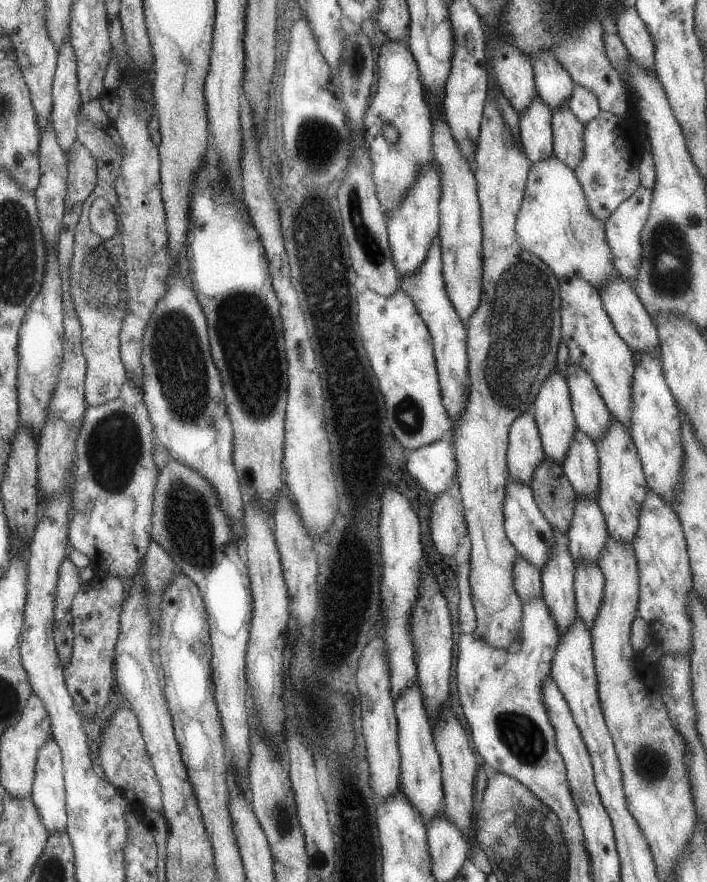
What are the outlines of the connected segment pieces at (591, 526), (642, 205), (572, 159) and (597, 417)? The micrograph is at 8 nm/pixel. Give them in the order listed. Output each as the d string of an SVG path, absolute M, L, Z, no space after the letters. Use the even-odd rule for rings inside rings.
M576 496L573 518L567 534L567 551L574 564L597 564L597 558L607 542L608 532L598 502Z
M639 185L633 194L629 195L621 202L609 218L604 220L605 240L613 257L613 265L617 273L627 280L633 280L639 270L639 258L641 258L641 228L647 220L649 214L649 205L652 198L652 189Z
M568 106L553 110L550 116L553 155L567 168L575 168L583 150L583 125Z
M581 366L566 367L565 380L576 428L595 444L605 434L612 416L589 374L585 374Z

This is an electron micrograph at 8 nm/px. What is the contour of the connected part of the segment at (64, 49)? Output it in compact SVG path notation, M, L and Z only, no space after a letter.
M69 39L65 40L56 54L56 67L52 78L52 107L50 121L57 144L67 154L69 146L77 141L76 124L81 100L77 90L77 64Z

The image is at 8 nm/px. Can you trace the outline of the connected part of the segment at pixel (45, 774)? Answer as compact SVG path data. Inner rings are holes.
M53 739L47 740L37 749L30 795L48 834L66 832L62 756L59 746Z

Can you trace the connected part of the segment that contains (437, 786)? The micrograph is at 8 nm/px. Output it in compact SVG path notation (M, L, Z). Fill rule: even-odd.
M417 681L407 686L405 690L401 690L401 694L395 698L394 713L400 756L399 791L411 802L413 810L417 810L417 814L421 816L421 822L426 825L442 810L443 791L440 778L441 762L433 742L432 726L429 726L429 716L425 712L425 702L419 692Z

